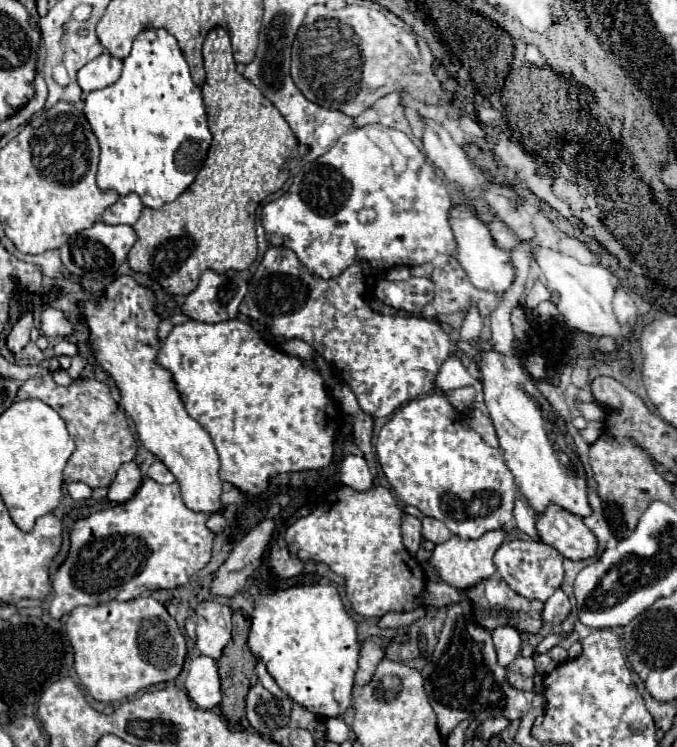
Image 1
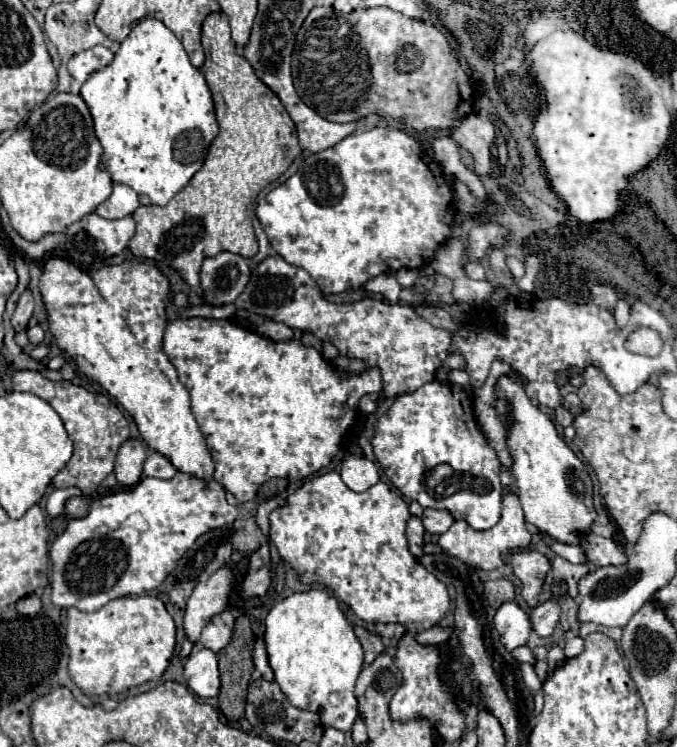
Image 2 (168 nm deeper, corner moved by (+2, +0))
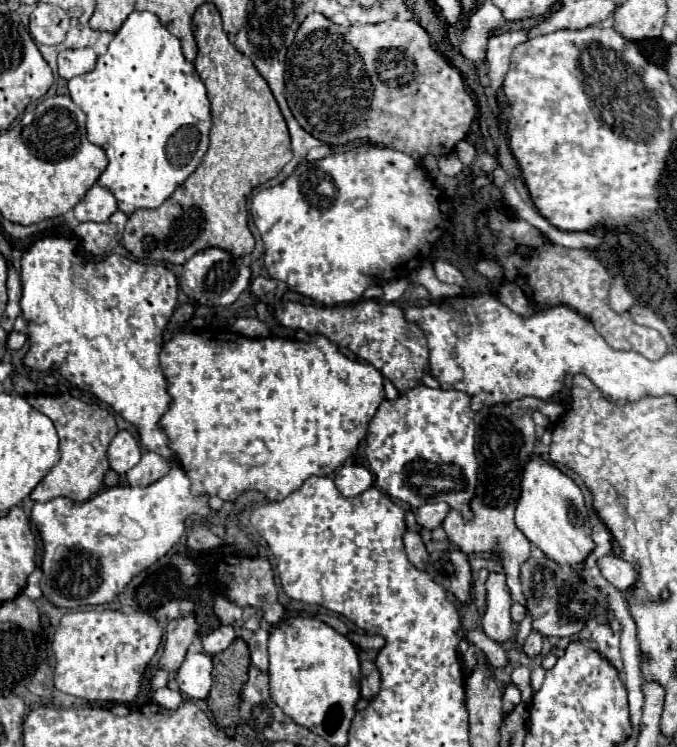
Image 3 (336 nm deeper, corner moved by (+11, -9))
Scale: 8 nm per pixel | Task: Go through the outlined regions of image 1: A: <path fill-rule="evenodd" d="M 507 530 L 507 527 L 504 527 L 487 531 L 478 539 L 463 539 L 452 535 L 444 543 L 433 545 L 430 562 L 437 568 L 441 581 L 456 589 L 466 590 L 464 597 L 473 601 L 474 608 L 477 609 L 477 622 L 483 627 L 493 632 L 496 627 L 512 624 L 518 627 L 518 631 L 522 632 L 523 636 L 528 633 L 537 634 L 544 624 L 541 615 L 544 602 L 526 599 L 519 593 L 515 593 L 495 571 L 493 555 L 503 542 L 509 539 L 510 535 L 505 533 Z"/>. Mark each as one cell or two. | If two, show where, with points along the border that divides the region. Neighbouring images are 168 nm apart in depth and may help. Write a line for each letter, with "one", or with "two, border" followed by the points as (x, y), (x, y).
A: two, border (496, 575), (488, 576), (466, 590)

